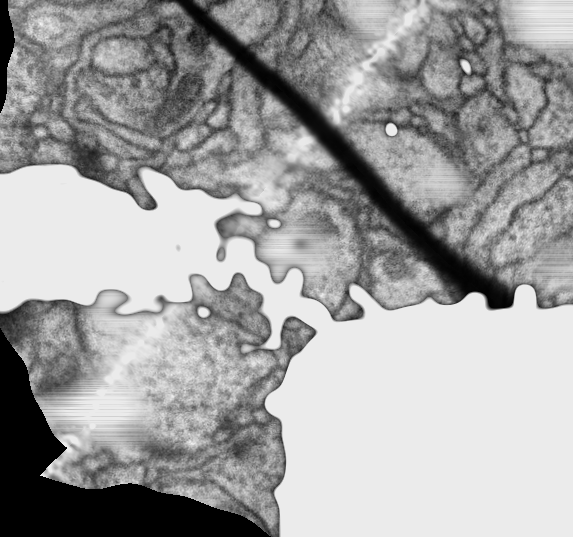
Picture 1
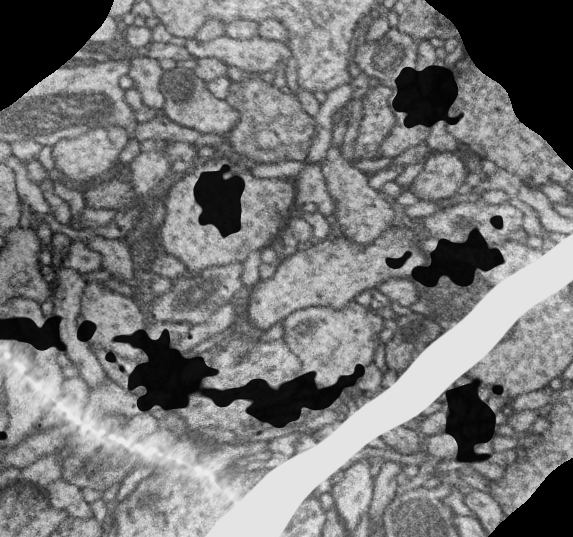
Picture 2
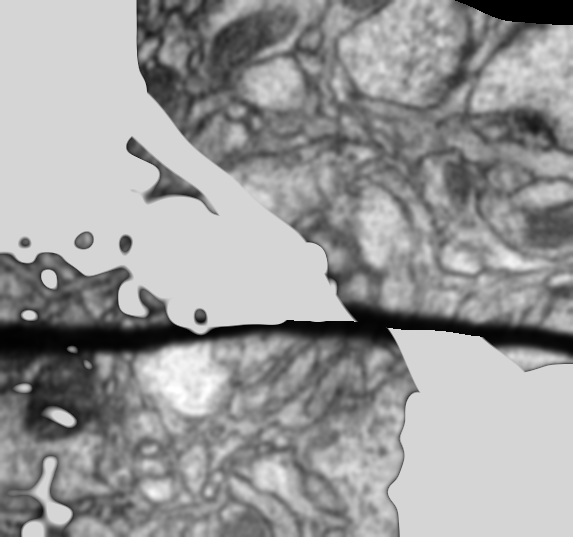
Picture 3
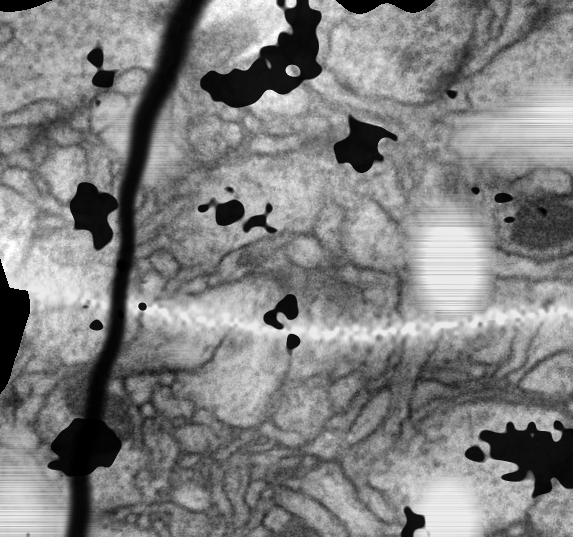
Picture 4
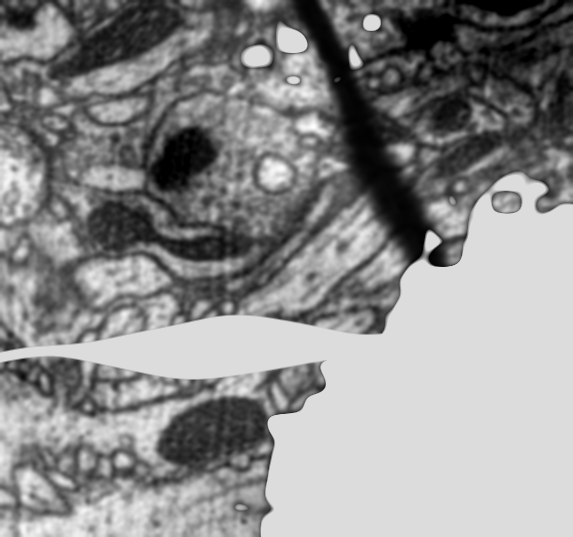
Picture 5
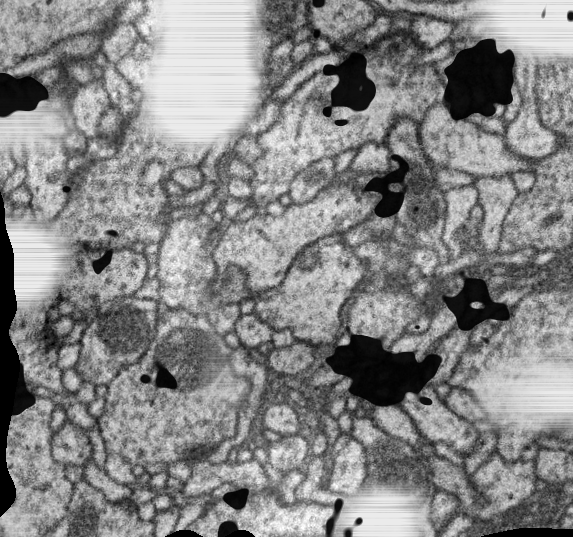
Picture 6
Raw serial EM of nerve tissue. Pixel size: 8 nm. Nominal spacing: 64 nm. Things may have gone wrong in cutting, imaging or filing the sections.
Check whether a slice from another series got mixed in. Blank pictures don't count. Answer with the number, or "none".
5

